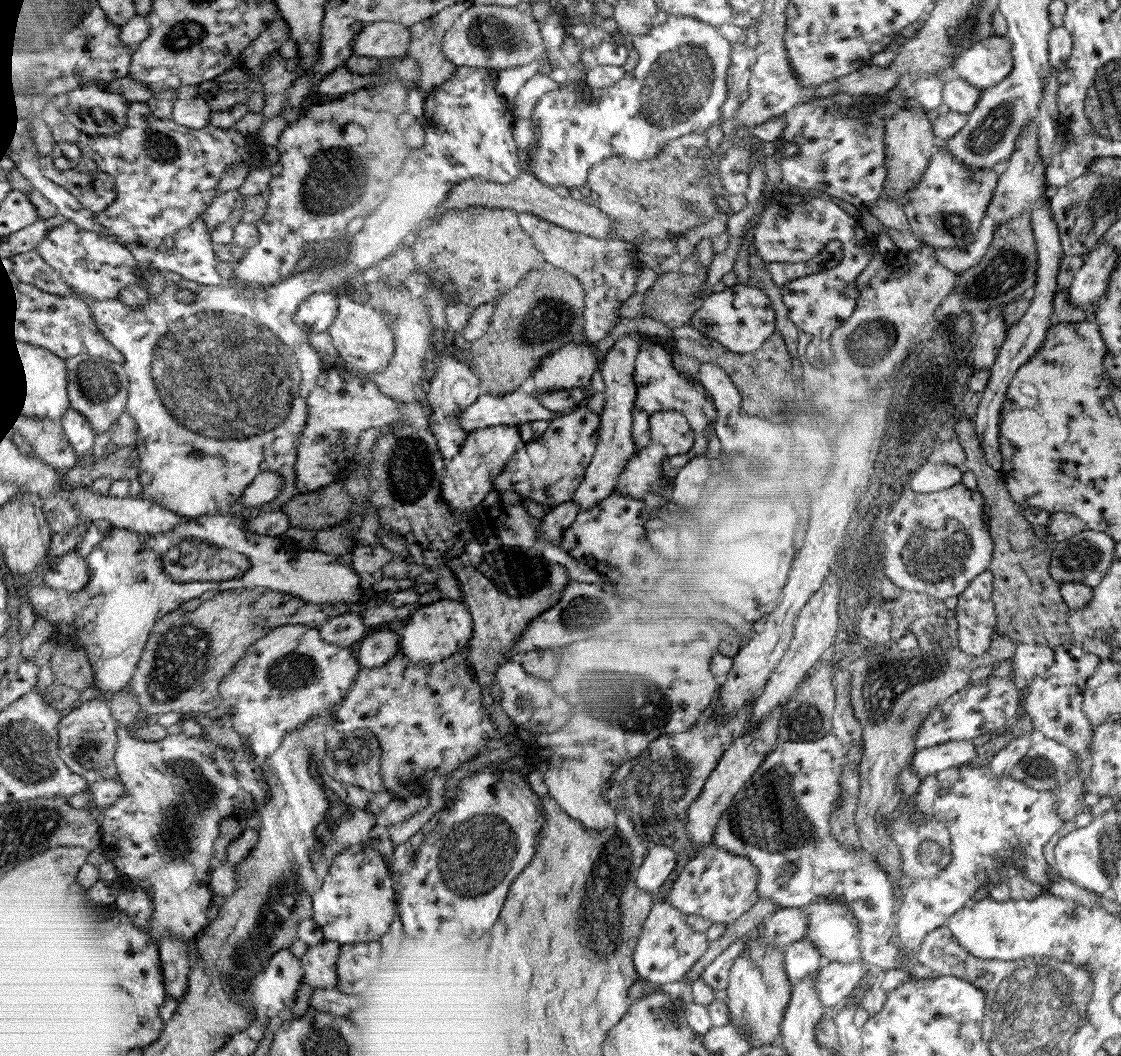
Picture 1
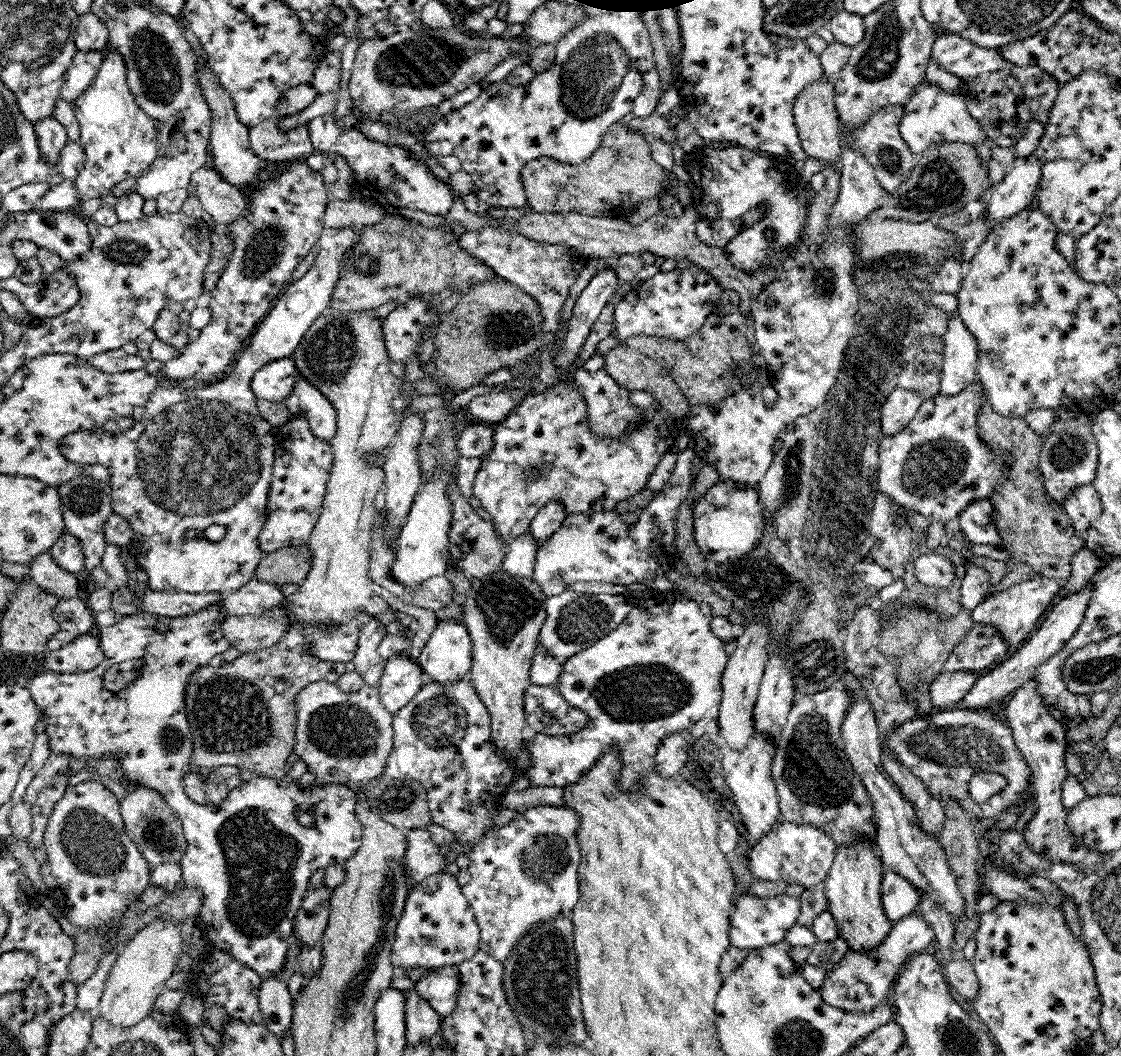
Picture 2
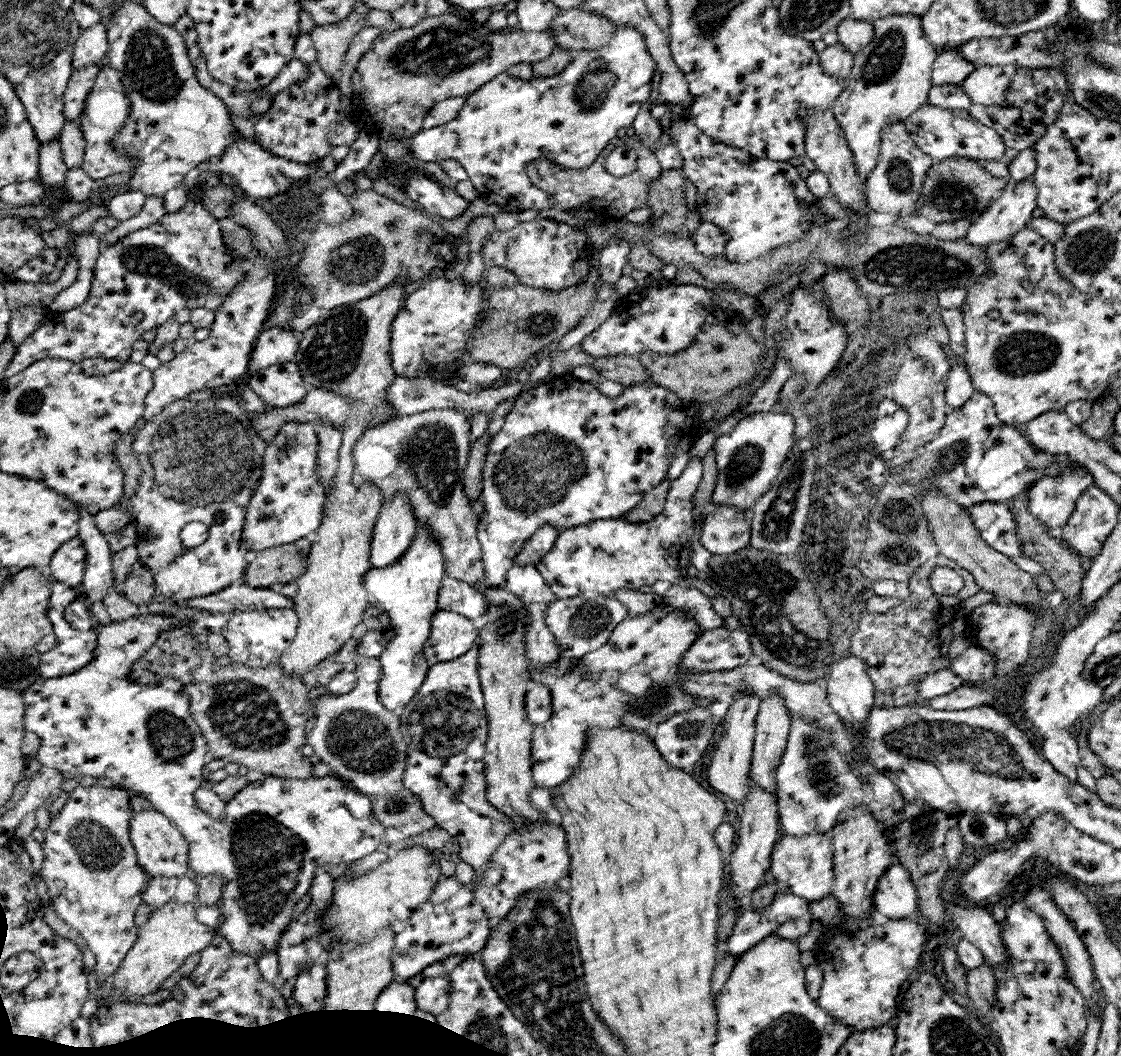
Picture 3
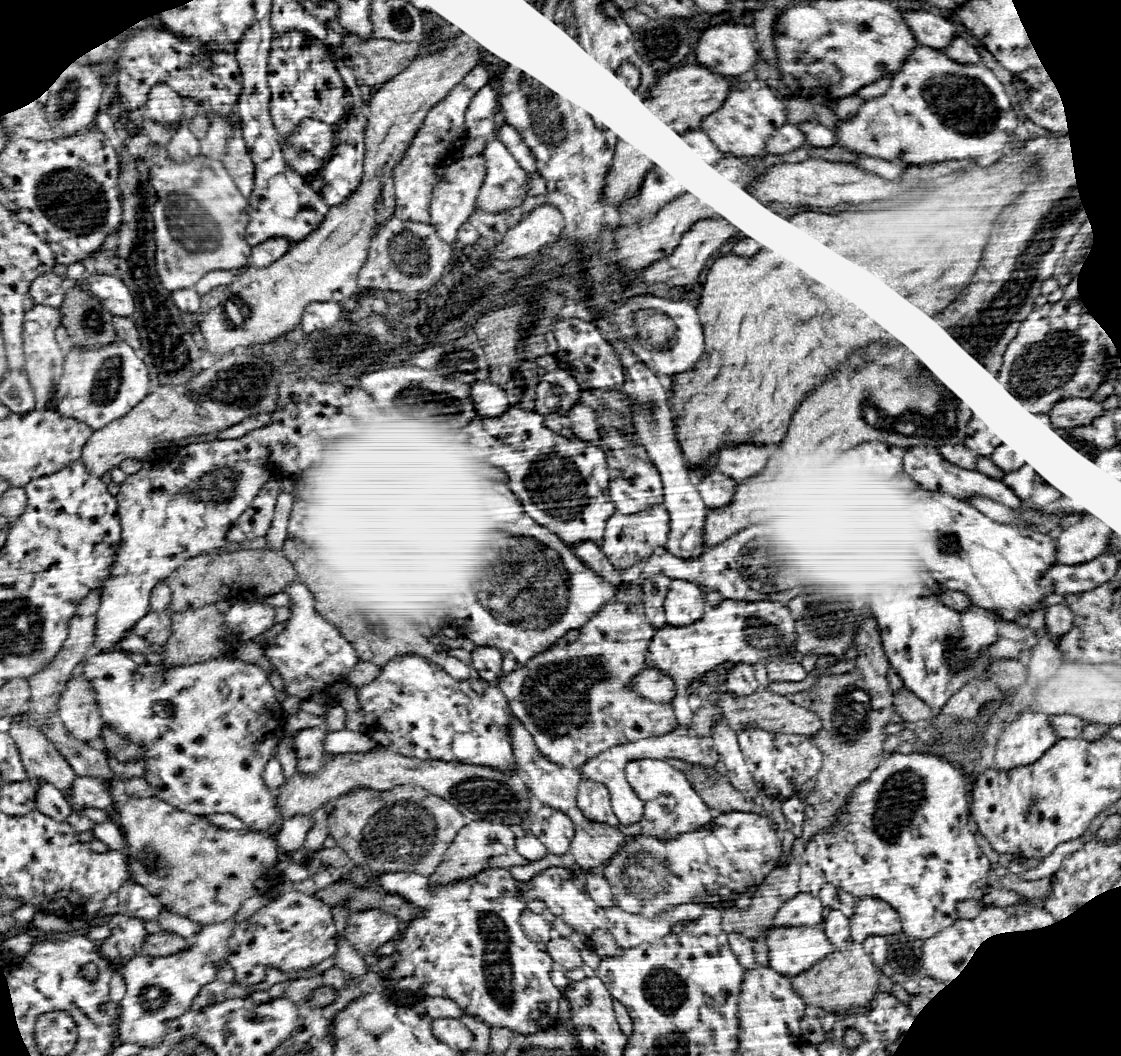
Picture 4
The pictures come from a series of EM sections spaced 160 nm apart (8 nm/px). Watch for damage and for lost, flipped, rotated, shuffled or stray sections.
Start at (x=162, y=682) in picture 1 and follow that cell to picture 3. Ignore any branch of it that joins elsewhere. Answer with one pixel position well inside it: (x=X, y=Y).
(x=254, y=717)

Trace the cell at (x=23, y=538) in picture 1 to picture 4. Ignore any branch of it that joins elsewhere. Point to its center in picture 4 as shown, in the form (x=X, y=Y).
(x=839, y=980)

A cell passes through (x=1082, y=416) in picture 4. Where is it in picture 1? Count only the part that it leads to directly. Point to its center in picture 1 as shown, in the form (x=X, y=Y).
(x=321, y=965)

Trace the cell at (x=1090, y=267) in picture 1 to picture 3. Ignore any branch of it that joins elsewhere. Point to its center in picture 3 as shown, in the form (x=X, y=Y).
(x=1010, y=212)

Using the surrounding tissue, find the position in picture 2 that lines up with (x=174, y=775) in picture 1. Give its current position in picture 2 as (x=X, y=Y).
(x=237, y=838)

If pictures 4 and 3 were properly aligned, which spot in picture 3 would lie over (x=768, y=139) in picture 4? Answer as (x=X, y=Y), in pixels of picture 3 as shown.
(x=795, y=881)

